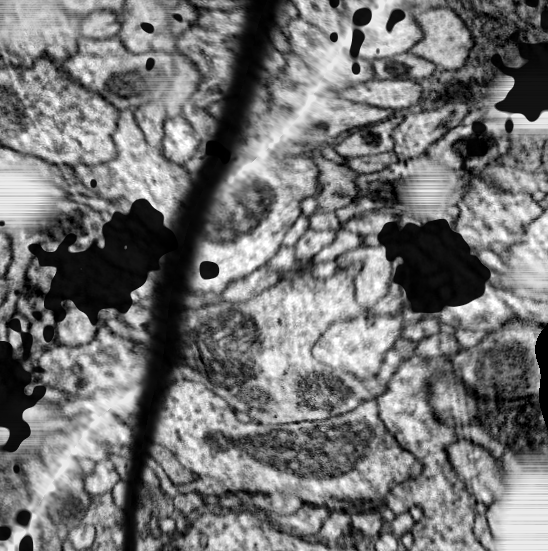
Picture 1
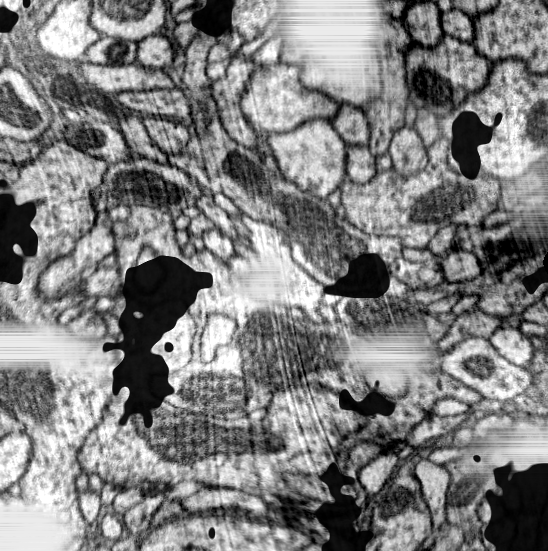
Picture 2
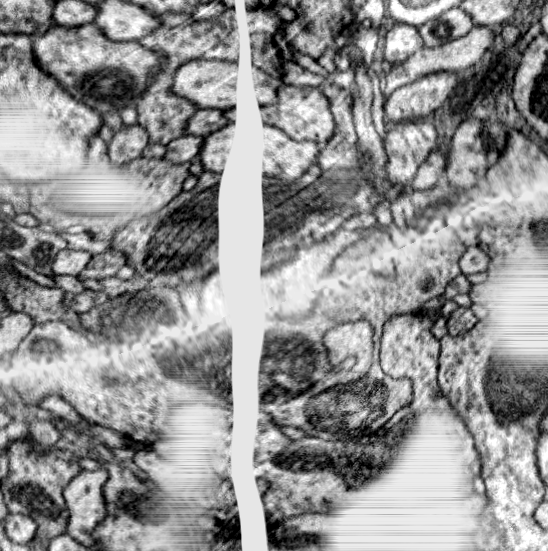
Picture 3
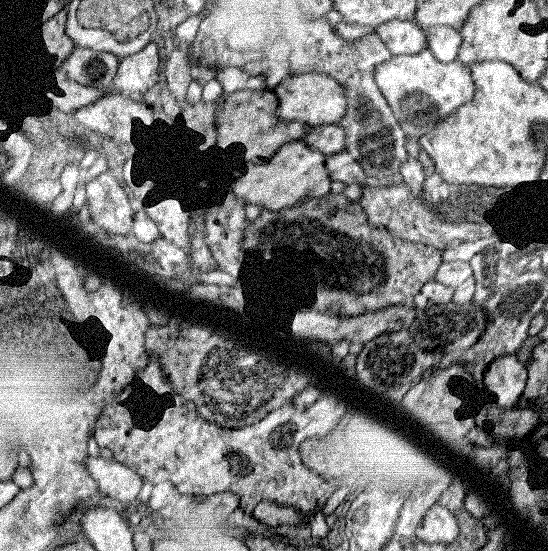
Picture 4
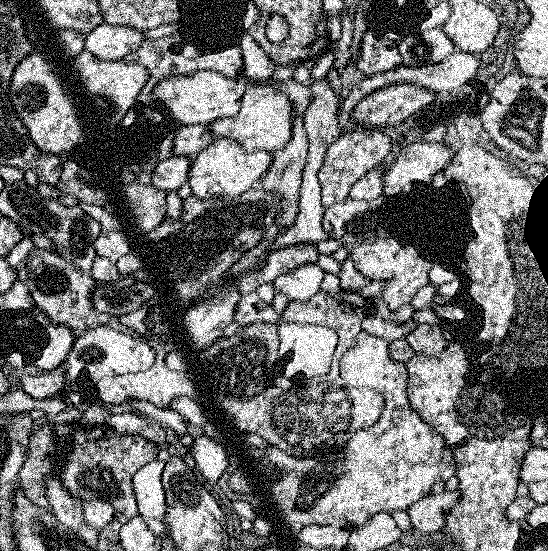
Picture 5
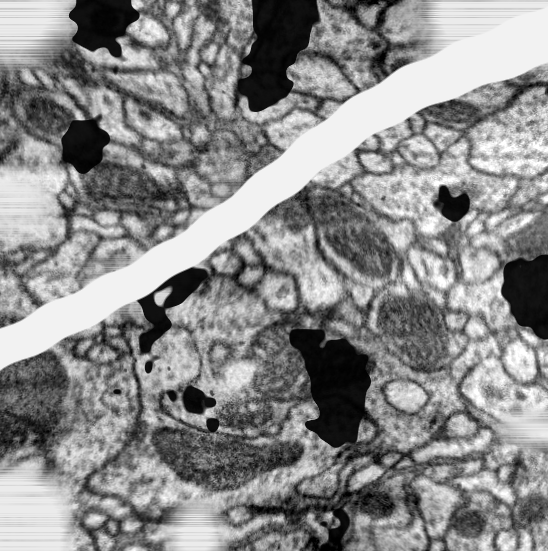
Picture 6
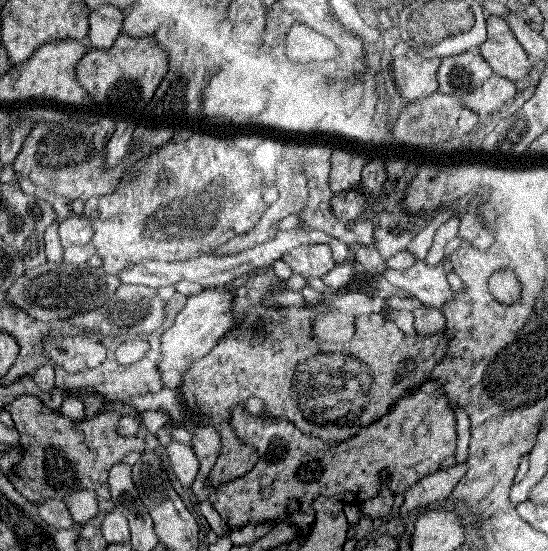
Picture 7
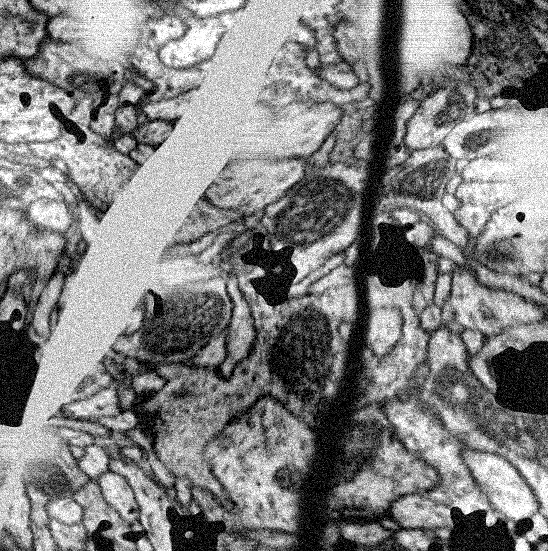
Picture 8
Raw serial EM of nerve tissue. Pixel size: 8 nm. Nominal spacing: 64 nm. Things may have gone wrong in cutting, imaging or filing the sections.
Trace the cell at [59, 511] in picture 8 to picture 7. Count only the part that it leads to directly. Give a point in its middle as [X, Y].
[82, 505]

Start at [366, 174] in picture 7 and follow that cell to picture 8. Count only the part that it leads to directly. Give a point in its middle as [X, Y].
[433, 120]

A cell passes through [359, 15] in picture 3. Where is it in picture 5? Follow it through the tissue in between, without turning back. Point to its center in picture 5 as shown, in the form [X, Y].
[340, 49]

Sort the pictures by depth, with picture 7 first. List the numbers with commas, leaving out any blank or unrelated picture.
7, 4, 5, 3, 2, 6, 1, 8

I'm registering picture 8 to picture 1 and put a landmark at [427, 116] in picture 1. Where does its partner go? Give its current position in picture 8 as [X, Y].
[432, 108]

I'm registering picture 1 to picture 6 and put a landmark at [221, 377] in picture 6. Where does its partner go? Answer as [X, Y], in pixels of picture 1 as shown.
[289, 368]

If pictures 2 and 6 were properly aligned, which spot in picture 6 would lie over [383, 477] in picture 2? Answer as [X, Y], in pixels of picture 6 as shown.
[367, 478]

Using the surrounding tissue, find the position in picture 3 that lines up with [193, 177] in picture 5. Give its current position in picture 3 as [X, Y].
[211, 151]

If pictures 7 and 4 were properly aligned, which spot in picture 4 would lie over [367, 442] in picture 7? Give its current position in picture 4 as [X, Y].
[189, 439]

